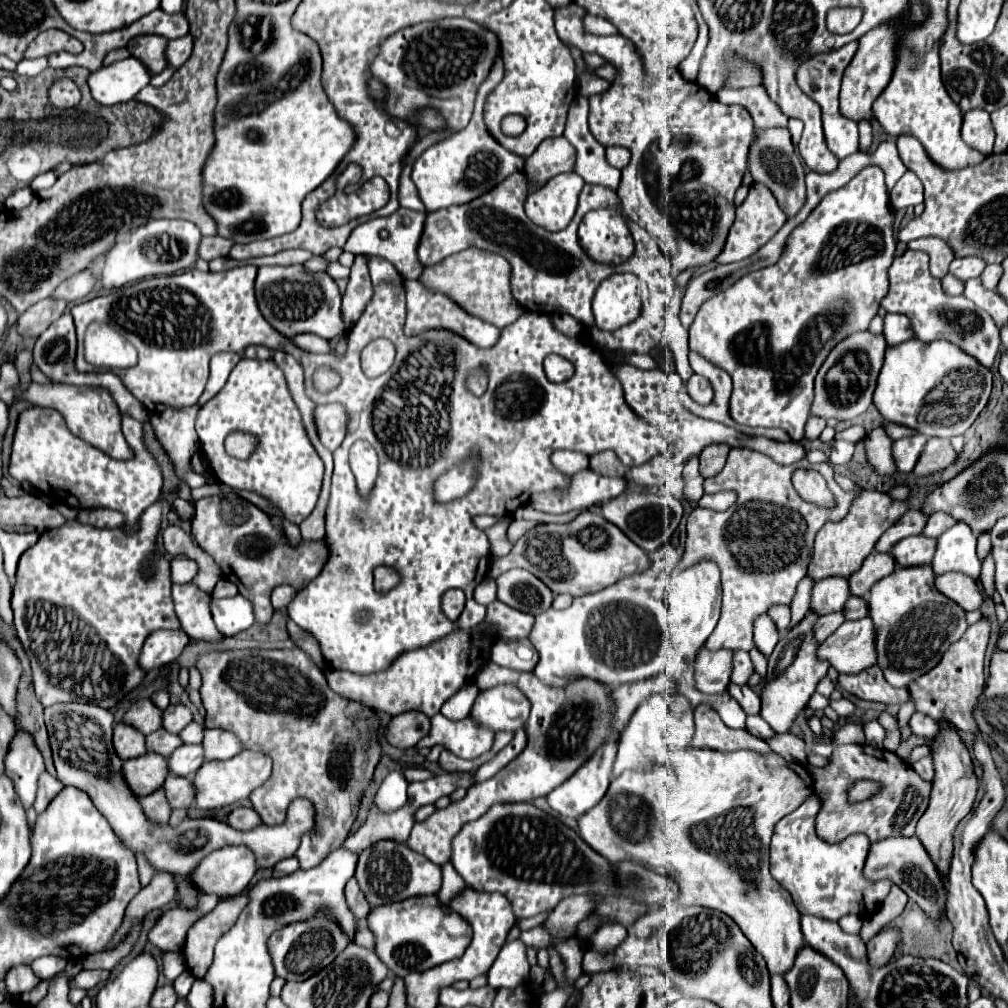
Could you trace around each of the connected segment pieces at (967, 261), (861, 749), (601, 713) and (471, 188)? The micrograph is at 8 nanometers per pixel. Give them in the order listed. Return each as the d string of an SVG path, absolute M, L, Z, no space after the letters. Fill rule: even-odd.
M968 256L968 258L954 258L950 264L950 274L954 274L960 280L970 280L970 278L978 278L986 268L984 258L976 258L976 256Z
M840 744L834 748L830 762L824 768L808 766L808 772L814 778L814 792L822 800L822 808L816 818L816 834L828 844L836 844L836 842L840 842L840 838L846 838L846 836L858 834L858 832L866 834L870 838L870 842L878 842L878 840L884 840L890 836L914 836L916 822L926 812L930 790L932 790L932 784L922 780L914 772L914 768L910 764L906 764L900 756L896 756L894 752L890 752L886 748L874 748L874 746L866 746L866 744ZM858 780L874 780L880 784L880 790L874 794L874 798L862 800L862 802L850 802L848 786L852 786L852 782L858 782Z
M506 670L506 674L476 674L474 684L480 690L512 682L516 684L532 702L530 720L526 724L528 746L526 750L512 760L504 770L500 770L492 780L484 780L468 788L464 800L450 804L444 810L436 810L428 820L416 824L408 838L408 846L434 864L442 866L452 858L452 838L462 830L466 822L472 822L486 814L486 810L498 802L530 802L540 796L548 796L556 786L568 780L590 756L592 752L606 744L612 736L610 728L610 702L606 698L606 690L602 684L580 678L568 684L566 688L544 686L532 672L514 672Z
M498 56L494 60L492 68L490 68L490 74L486 76L486 80L480 84L480 90L477 91L470 124L464 130L452 134L450 138L430 146L414 162L412 182L418 188L420 200L424 200L426 212L434 212L434 210L448 208L448 206L454 206L454 204L466 204L466 202L490 192L496 184L506 180L512 172L524 168L524 160L520 156L504 150L488 134L488 130L484 126L484 120L482 120L482 110L484 110L488 92L492 92L492 88L500 82L502 76L504 76L504 66L502 66L502 58ZM470 164L472 164L472 170L470 170Z

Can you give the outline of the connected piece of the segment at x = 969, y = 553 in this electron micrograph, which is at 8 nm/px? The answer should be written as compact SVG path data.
M958 522L936 538L932 570L934 574L962 572L974 580L980 578L980 560L976 556L976 536L966 524Z

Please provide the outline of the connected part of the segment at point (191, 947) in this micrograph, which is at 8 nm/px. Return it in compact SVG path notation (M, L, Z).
M228 898L226 902L218 902L218 906L210 914L200 918L188 930L182 952L188 960L190 972L196 978L202 978L208 972L214 958L214 944L222 934L230 930L230 926L234 926L246 904L248 898Z

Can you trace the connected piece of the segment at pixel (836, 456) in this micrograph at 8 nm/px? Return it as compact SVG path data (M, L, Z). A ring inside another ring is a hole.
M836 440L832 444L832 452L830 452L830 462L832 464L848 464L850 458L854 454L854 444L852 442L844 442L844 440Z

